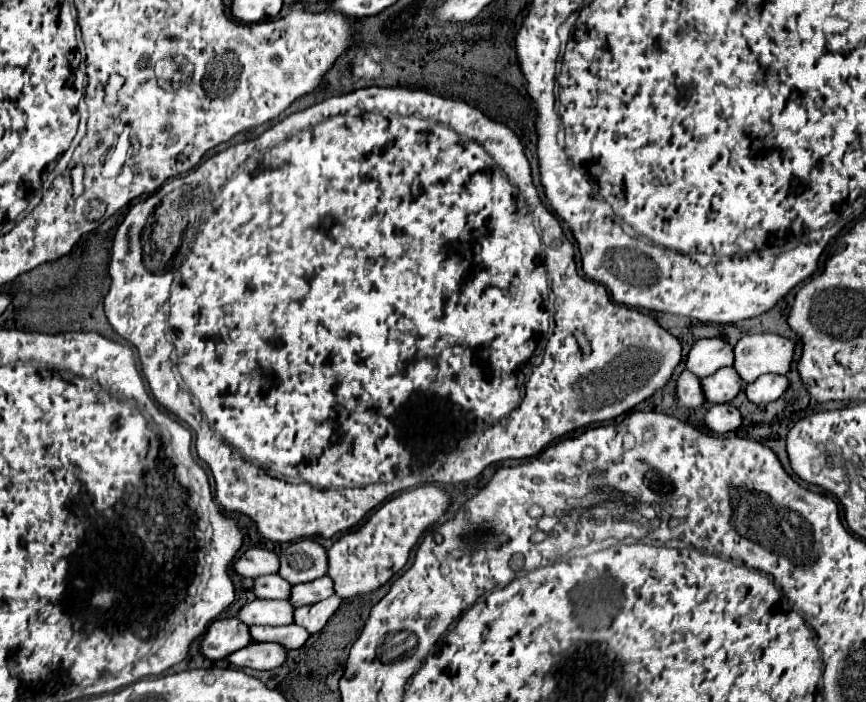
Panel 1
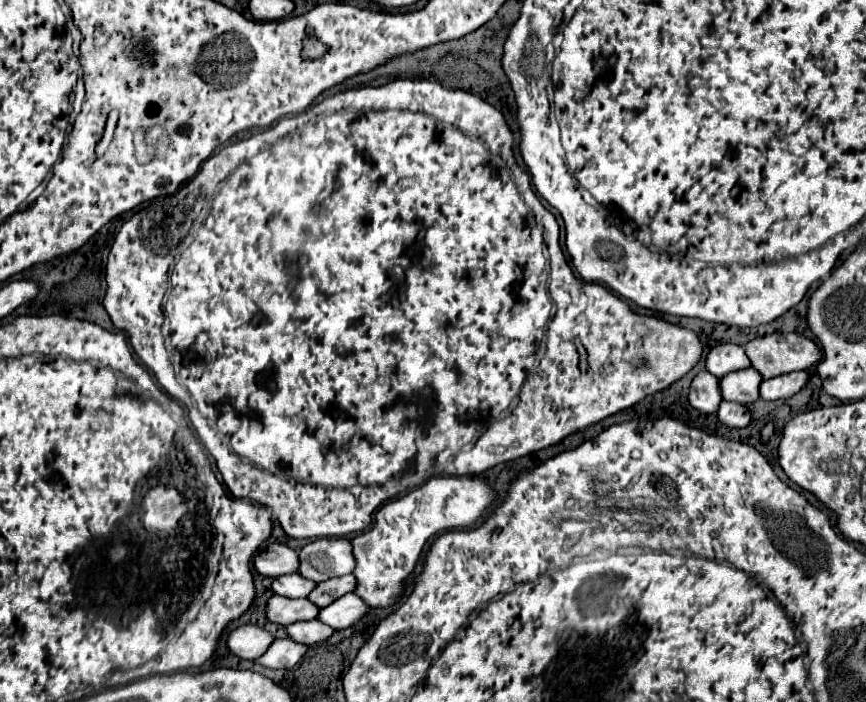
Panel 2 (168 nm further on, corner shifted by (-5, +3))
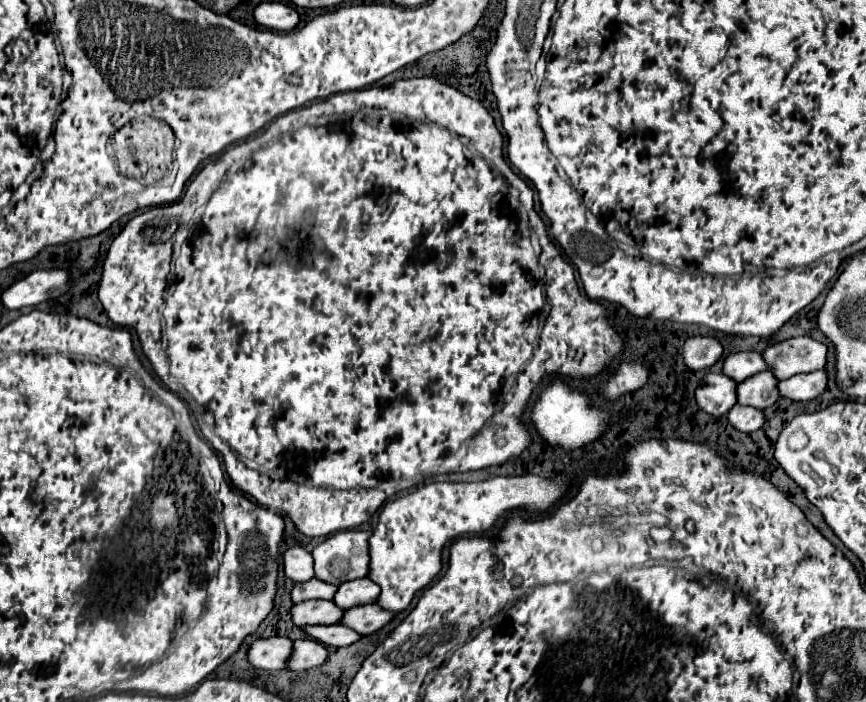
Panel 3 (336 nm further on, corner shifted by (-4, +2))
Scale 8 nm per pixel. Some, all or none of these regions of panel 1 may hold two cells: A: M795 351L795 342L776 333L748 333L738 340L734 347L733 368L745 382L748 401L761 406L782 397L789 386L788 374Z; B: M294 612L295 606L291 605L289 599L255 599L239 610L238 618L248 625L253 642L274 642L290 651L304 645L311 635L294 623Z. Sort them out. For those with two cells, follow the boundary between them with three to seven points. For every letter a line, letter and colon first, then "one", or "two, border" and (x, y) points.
A: two, border (787, 375), (768, 372), (760, 375), (754, 381), (745, 384)
B: two, border (293, 623), (284, 625), (253, 624), (249, 627)

